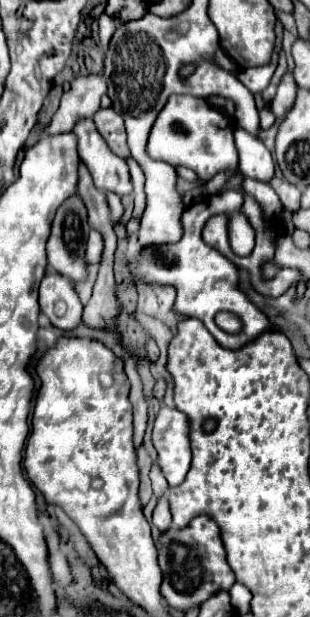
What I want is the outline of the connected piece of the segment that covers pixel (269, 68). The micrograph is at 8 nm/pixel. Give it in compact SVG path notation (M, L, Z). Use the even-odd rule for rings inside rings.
M277 19L277 23L275 23L275 33L276 40L271 63L263 65L263 67L249 67L249 69L243 69L243 71L239 73L239 81L241 81L251 93L261 93L261 91L269 85L271 77L273 77L273 73L275 73L275 69L277 69L279 52L282 49L283 41L283 25L281 25L279 19Z

